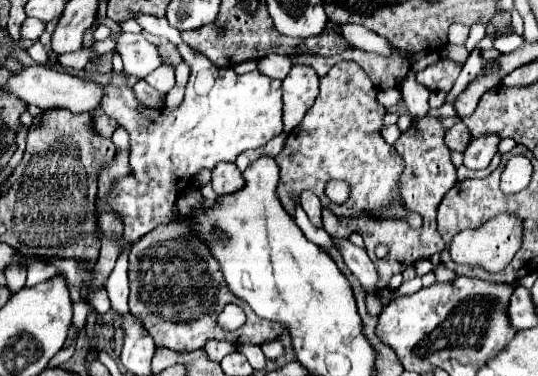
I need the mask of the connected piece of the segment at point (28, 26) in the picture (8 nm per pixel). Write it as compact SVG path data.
M27 17L22 25L21 35L23 39L37 39L45 30L46 24L36 18Z

